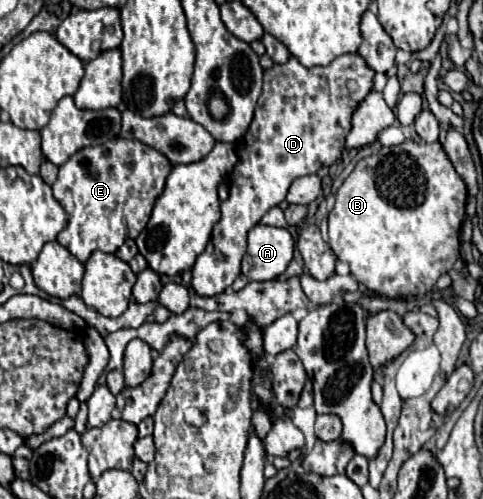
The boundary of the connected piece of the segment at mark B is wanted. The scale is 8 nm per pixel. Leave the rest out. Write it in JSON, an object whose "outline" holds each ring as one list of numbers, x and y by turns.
{"outline":[[403,142,401,146,393,146,393,148,381,148,377,154,367,156,363,160,357,162,355,170,351,172,351,176,343,182,343,186,337,192,337,202,335,208,329,212,329,244,335,252,335,256,343,262,349,264,351,268,351,276,365,284,371,292,383,296,383,298,407,298,407,296,421,296,433,290,437,278,445,272,449,272,459,256,459,248,461,248,461,240,459,240,459,230,463,224,463,216,465,216,465,198,467,198,467,188,463,178,455,172,453,164,449,162,447,154,443,152,441,144,415,144,415,142]]}

